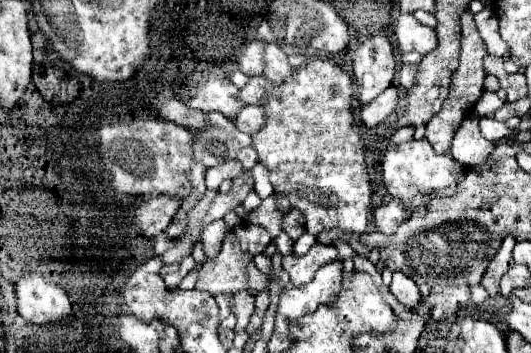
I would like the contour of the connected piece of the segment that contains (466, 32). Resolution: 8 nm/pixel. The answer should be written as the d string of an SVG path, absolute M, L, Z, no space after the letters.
M461 19L461 57L459 57L459 67L451 77L451 87L449 95L441 107L441 111L425 125L427 127L427 141L437 153L447 153L453 141L453 135L457 131L457 125L473 111L475 101L483 95L483 81L485 81L485 69L483 69L483 57L487 55L485 43L477 33L475 21L473 19Z

